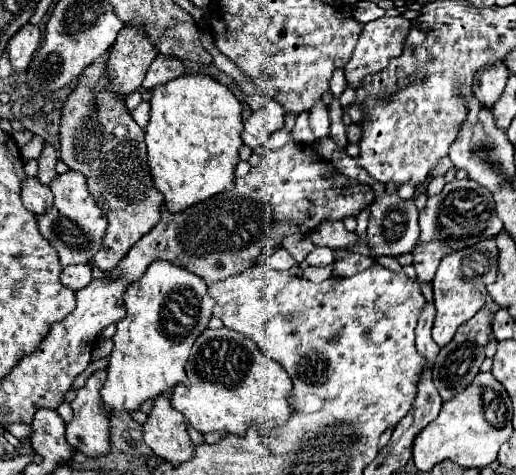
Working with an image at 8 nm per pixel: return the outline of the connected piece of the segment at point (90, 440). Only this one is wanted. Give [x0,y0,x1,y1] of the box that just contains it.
[66,370,110,456]

